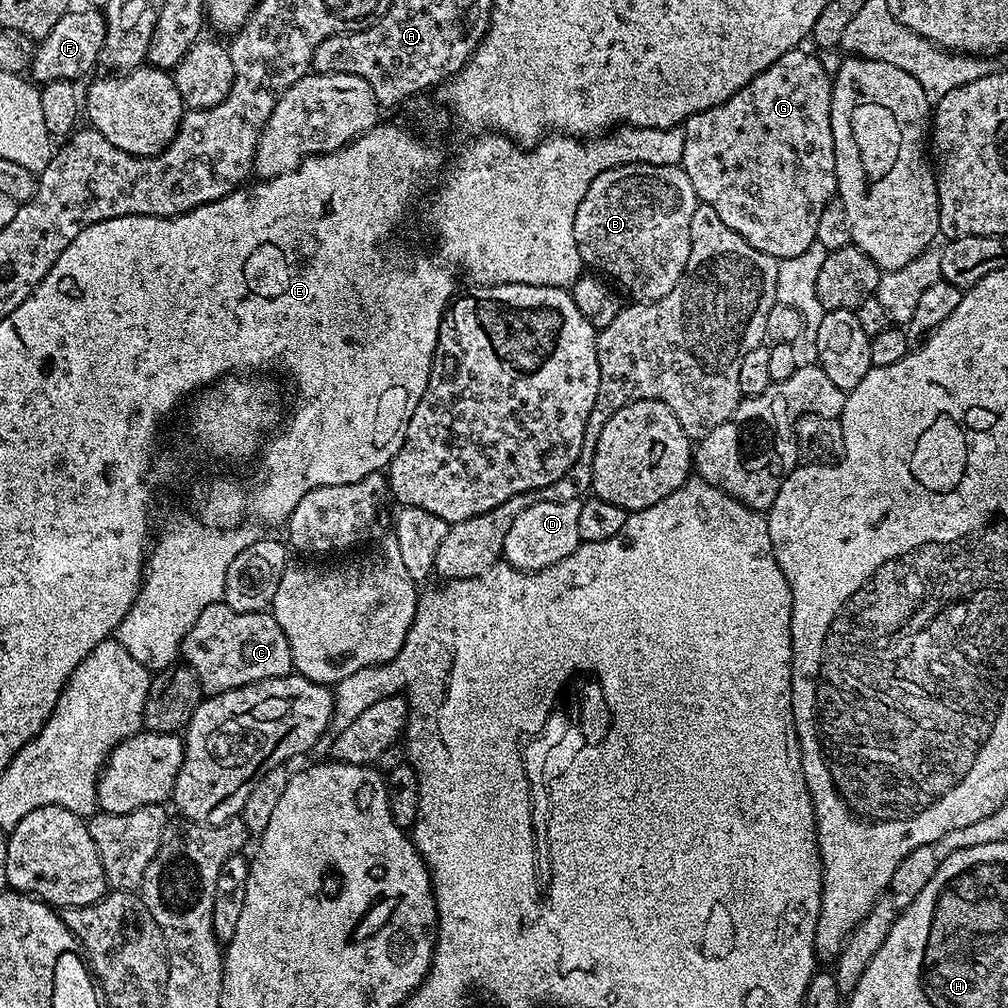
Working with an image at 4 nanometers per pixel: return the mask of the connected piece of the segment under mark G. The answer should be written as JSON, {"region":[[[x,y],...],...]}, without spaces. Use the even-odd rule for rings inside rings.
{"region":[[[799,47],[782,54],[782,58],[778,58],[769,68],[762,70],[750,82],[746,82],[746,86],[737,90],[729,100],[716,104],[713,108],[707,108],[705,112],[689,116],[682,125],[686,134],[686,150],[682,150],[680,164],[694,186],[697,201],[710,205],[718,213],[718,218],[722,218],[722,222],[726,222],[726,226],[730,226],[730,230],[734,230],[742,238],[746,238],[746,242],[750,242],[750,246],[754,246],[754,250],[762,250],[762,254],[773,256],[778,262],[802,254],[812,243],[816,242],[818,218],[822,214],[822,206],[826,206],[829,200],[837,195],[834,134],[832,133],[834,80],[833,77],[832,80],[828,77],[828,72],[820,65],[818,57],[811,56],[810,53],[804,51],[803,47]]]}

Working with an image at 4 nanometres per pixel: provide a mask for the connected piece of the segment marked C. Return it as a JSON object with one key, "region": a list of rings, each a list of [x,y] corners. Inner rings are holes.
{"region":[[[223,602],[206,606],[198,614],[198,620],[183,638],[182,660],[208,694],[229,692],[231,688],[286,676],[293,671],[290,642],[271,611],[236,612]]]}

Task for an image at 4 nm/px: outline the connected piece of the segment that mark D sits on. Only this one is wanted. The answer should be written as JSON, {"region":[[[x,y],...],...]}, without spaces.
{"region":[[[581,499],[570,502],[538,502],[522,510],[503,540],[503,559],[520,571],[536,571],[568,557],[581,543],[578,534]]]}

